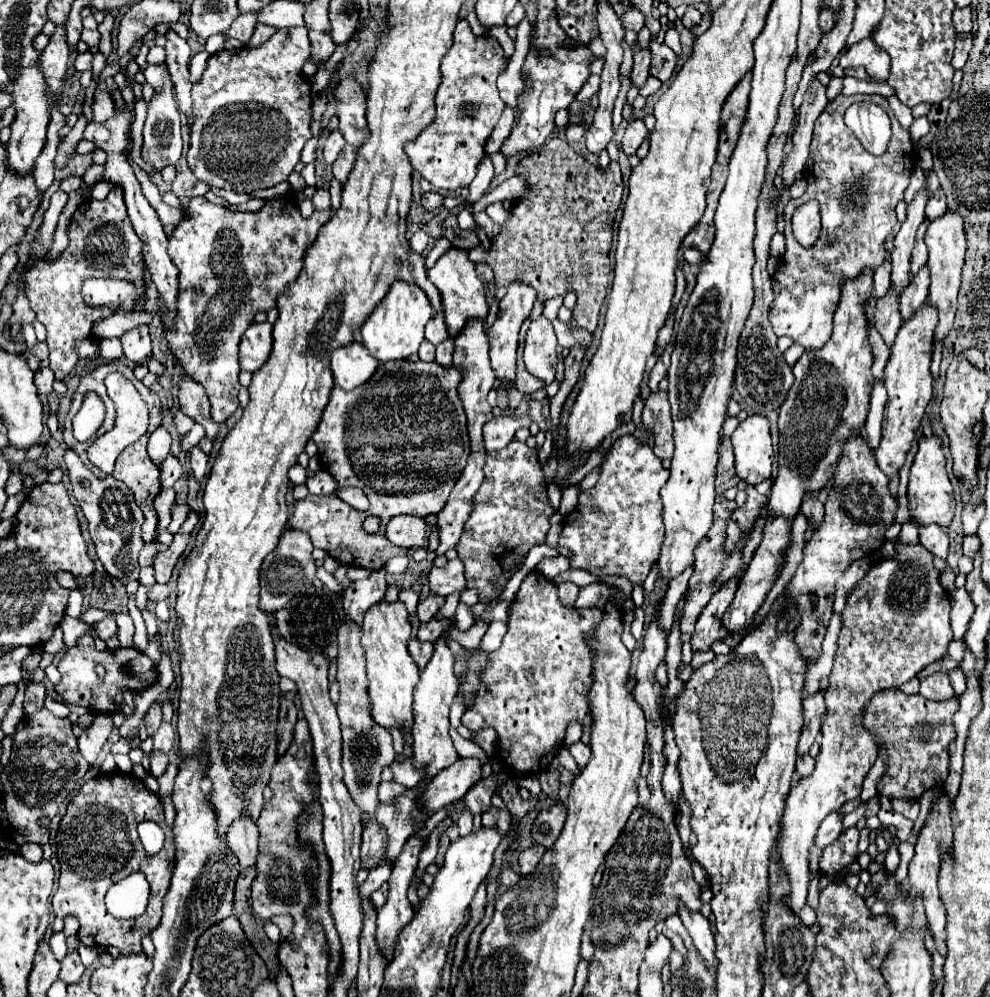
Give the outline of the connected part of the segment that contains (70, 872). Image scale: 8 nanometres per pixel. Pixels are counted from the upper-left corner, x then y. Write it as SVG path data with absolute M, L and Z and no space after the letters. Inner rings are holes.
M113 771L103 773L103 777L99 775L89 779L73 797L65 817L59 823L57 857L61 875L59 889L53 897L55 915L77 915L81 923L77 939L87 947L117 947L123 955L139 955L143 951L141 939L151 935L151 931L155 931L155 927L159 925L163 913L163 897L169 891L171 875L175 869L173 829L163 819L159 797L149 793L143 787L143 781L131 773ZM143 819L157 821L165 831L163 849L153 857L145 853L137 835L137 823ZM137 871L141 871L151 885L149 909L137 919L117 921L107 913L103 897L109 885Z

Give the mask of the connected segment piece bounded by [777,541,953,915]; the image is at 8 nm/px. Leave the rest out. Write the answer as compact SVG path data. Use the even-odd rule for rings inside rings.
M895 541L895 549L899 553L897 561L881 561L871 567L871 571L855 585L855 589L847 597L847 605L843 609L843 629L837 641L835 665L829 675L829 689L825 691L827 713L821 719L821 751L815 757L815 771L809 777L801 777L787 797L785 815L781 821L781 831L777 839L779 865L787 873L791 891L783 897L783 903L793 915L807 903L807 889L813 879L809 869L809 847L815 841L817 829L827 813L835 811L843 803L859 797L863 779L877 759L877 739L873 731L863 727L863 707L871 701L871 697L883 689L898 688L899 685L913 679L921 669L929 663L943 659L947 653L947 645L953 639L949 627L949 593L939 585L939 569L933 567L933 555L921 545L903 545Z

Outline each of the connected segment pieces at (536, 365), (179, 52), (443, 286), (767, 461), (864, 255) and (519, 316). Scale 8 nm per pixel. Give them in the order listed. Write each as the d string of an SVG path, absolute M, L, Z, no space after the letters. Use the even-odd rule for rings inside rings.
M539 317L531 323L525 339L525 367L531 375L551 383L557 365L557 337L549 319Z
M175 31L167 33L167 67L169 67L169 75L171 81L175 83L175 97L177 97L177 105L179 111L187 117L187 127L191 131L191 81L189 81L189 59L191 59L191 51L185 39L181 39Z
M451 247L447 253L443 253L437 259L437 263L431 269L427 269L427 277L441 291L445 323L447 323L447 329L449 329L451 337L459 335L459 331L463 329L467 319L471 319L471 317L485 319L487 317L487 309L489 307L487 307L487 299L485 299L485 287L479 281L477 273L475 273L475 265L469 259L469 253L465 249Z
M749 415L731 435L735 469L743 481L757 485L771 477L773 447L769 423L761 415Z
M839 95L831 99L815 121L811 153L807 161L807 191L799 199L791 199L783 211L785 219L785 241L787 251L783 253L777 273L773 275L775 299L769 309L769 321L777 337L787 335L793 343L803 345L807 351L821 349L833 329L833 313L837 309L841 287L847 279L855 279L865 269L877 269L885 261L883 241L891 235L897 217L895 207L903 199L909 185L911 169L915 165L915 147L909 131L895 119L889 101L881 95ZM857 101L871 101L881 105L893 127L893 137L885 155L875 157L867 153L857 137L845 127L843 113L849 105ZM809 199L821 203L823 229L813 247L803 247L791 233L791 213Z
M511 283L505 297L499 301L499 317L495 319L493 327L489 329L489 343L491 343L491 365L495 367L495 375L499 381L515 381L515 353L517 353L517 339L519 327L527 319L537 299L537 291L525 283Z

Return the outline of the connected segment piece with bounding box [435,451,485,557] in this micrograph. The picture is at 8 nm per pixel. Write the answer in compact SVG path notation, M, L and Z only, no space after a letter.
M485 451L473 453L461 471L459 481L455 483L443 511L437 513L437 527L439 533L439 547L435 549L435 557L445 555L449 549L459 543L459 535L463 533L467 515L471 515L473 495L483 481L483 465L485 465Z

